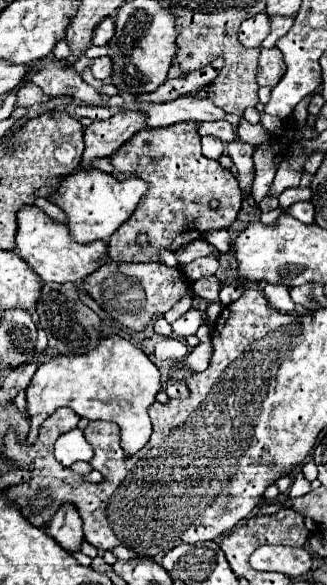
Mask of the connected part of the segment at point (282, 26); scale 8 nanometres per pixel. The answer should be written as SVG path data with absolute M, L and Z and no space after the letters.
M272 18L270 20L270 34L262 42L262 48L274 48L276 40L290 30L292 22L294 22L294 18Z

